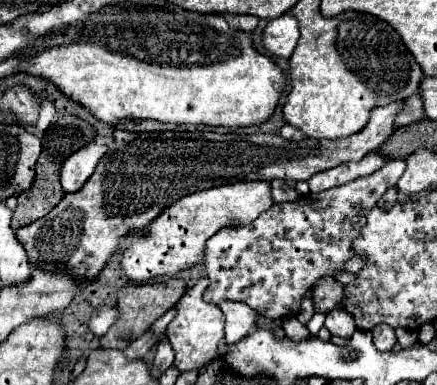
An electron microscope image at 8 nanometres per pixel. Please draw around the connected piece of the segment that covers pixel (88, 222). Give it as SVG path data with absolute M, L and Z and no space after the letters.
M405 100L391 102L387 106L379 106L371 110L371 118L367 126L341 140L315 140L315 138L303 138L299 142L283 140L279 134L223 134L215 130L173 130L173 132L127 132L127 130L115 130L115 142L109 146L107 156L103 156L103 162L95 168L95 174L85 182L83 190L77 190L75 194L65 194L61 202L43 218L39 218L35 224L23 226L17 230L17 240L27 250L29 262L39 262L39 266L71 266L75 274L87 274L87 278L95 280L101 270L105 268L107 260L115 252L117 240L127 234L133 228L145 230L147 222L155 218L163 208L171 206L179 198L193 194L197 190L207 190L223 184L243 182L243 180L275 180L281 178L285 182L299 182L309 180L311 174L333 168L337 164L345 162L357 162L365 154L381 148L387 138L395 132L395 116L403 112Z

